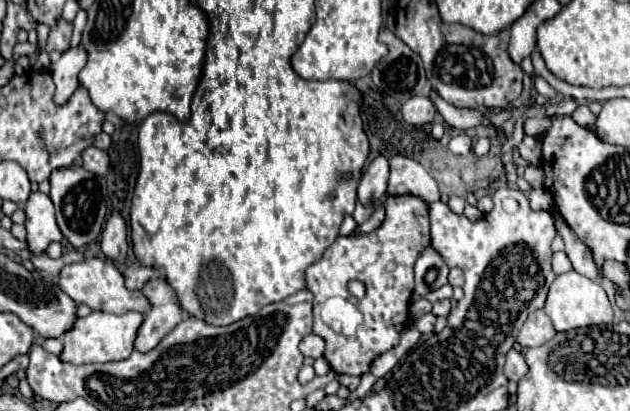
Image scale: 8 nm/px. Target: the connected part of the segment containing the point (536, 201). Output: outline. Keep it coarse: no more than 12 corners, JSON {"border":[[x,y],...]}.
{"border":[[545,188],[531,190],[533,210],[551,210],[553,196]]}

